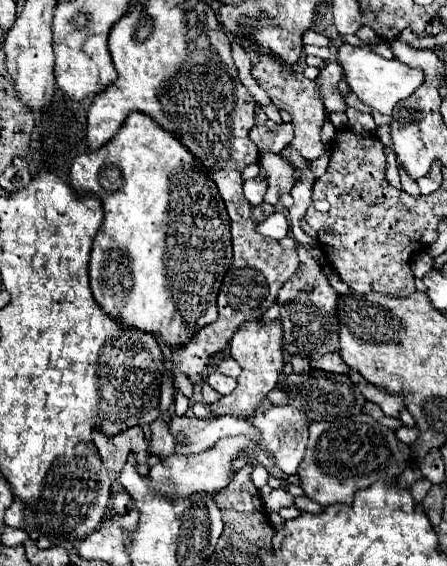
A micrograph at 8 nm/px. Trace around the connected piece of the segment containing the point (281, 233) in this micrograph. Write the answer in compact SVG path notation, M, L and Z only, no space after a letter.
M272 213L268 219L256 225L256 233L272 237L272 239L282 239L288 235L288 221L282 213Z

